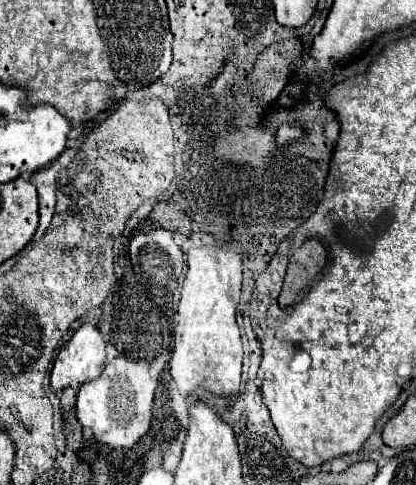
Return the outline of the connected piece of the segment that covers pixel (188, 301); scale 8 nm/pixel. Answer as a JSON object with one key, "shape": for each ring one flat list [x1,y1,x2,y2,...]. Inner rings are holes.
{"shape":[[227,240,211,248,193,248,187,252,187,274,175,324,177,338,169,362,171,376,183,396,189,396,193,390,197,390,197,386,223,396,239,390,243,350,235,312,241,296,241,266,243,248,237,240],[185,350,199,352,189,354]]}

